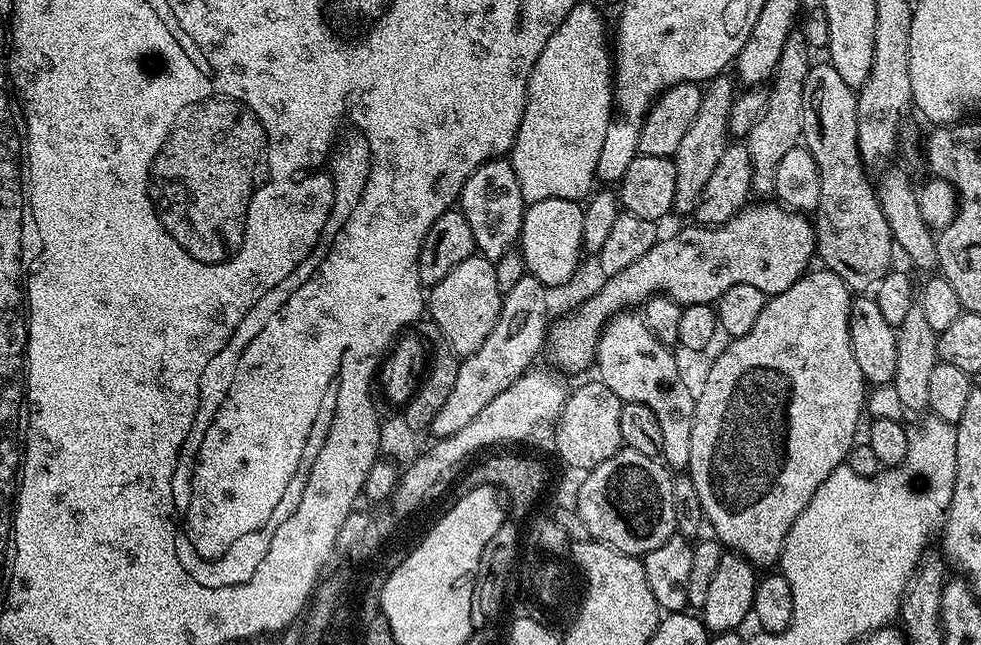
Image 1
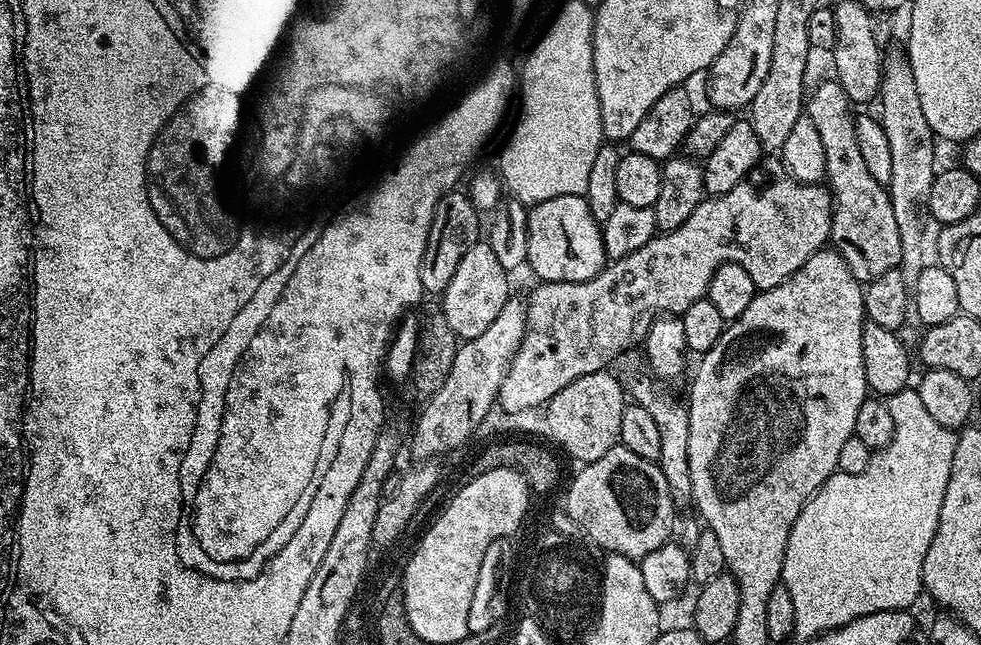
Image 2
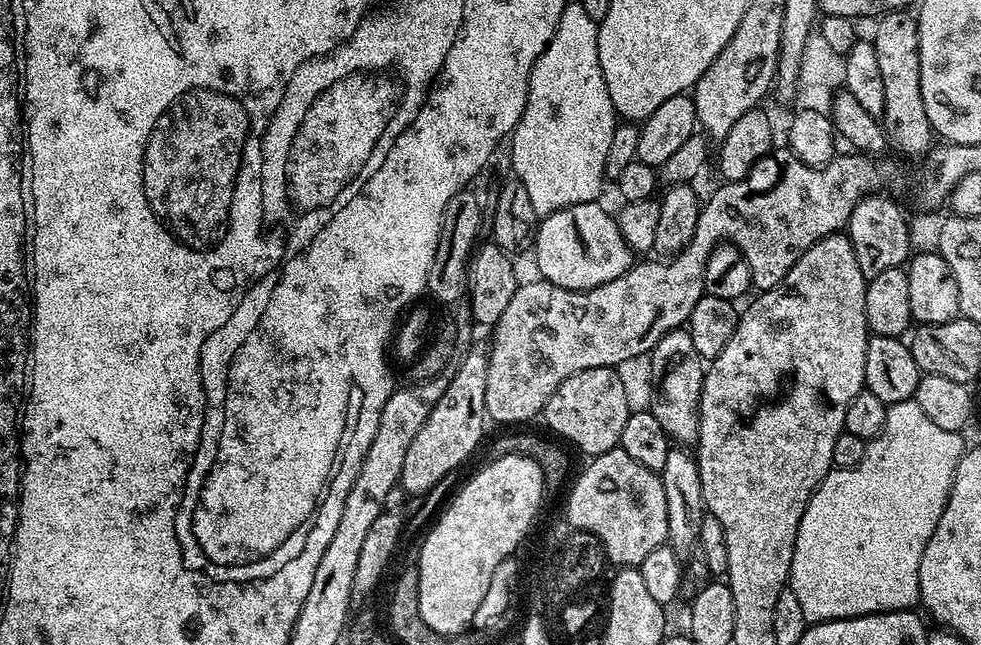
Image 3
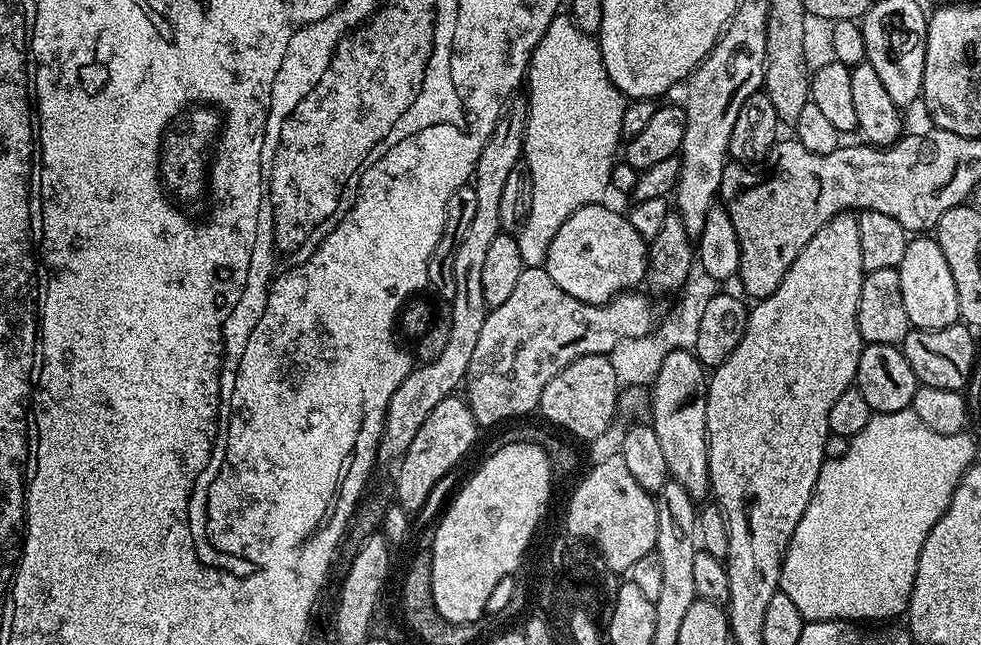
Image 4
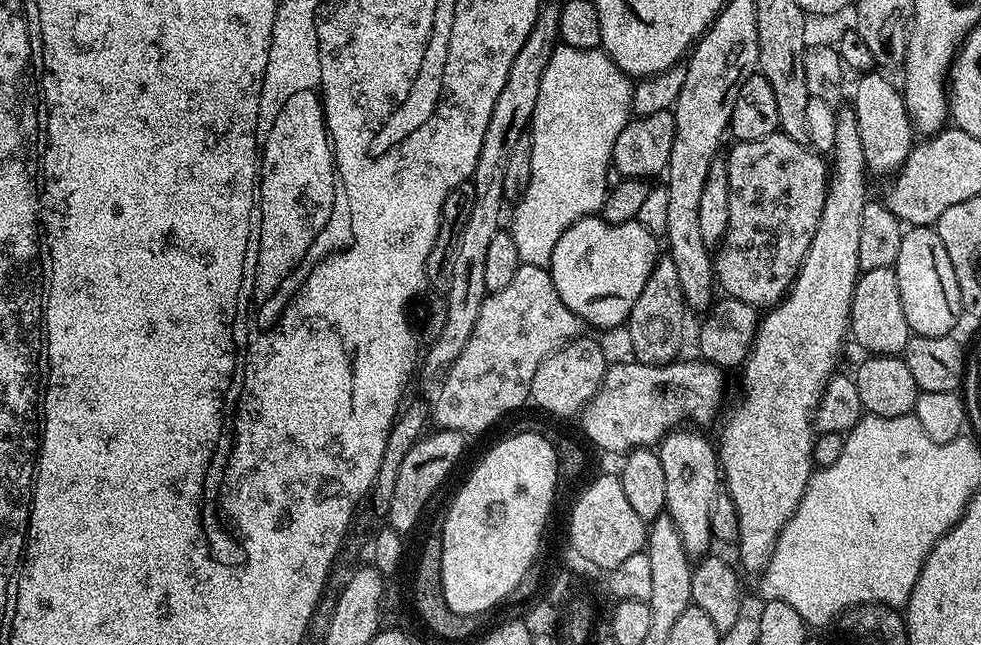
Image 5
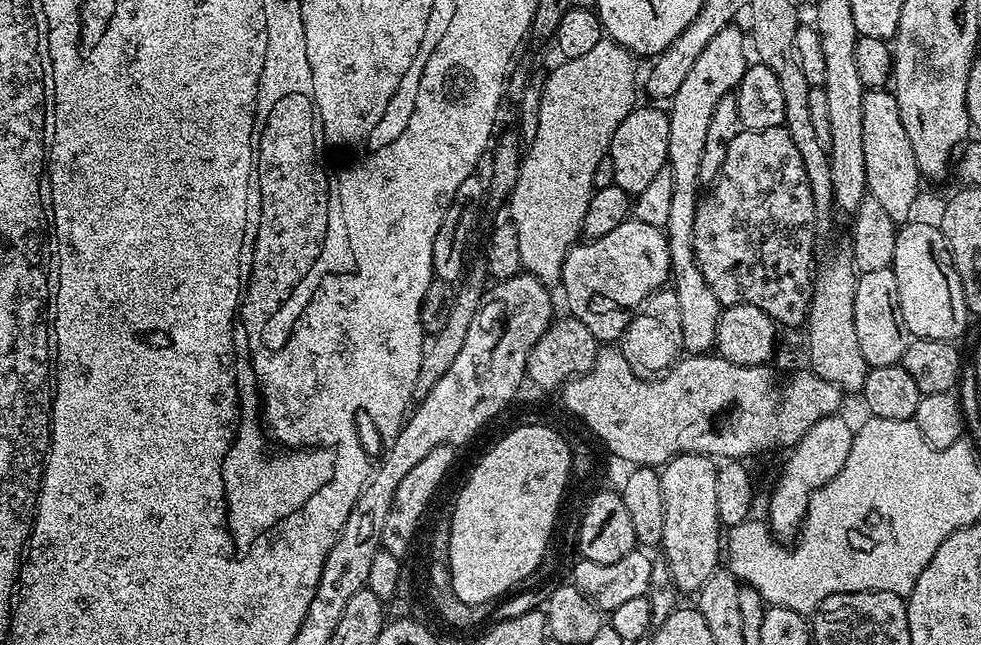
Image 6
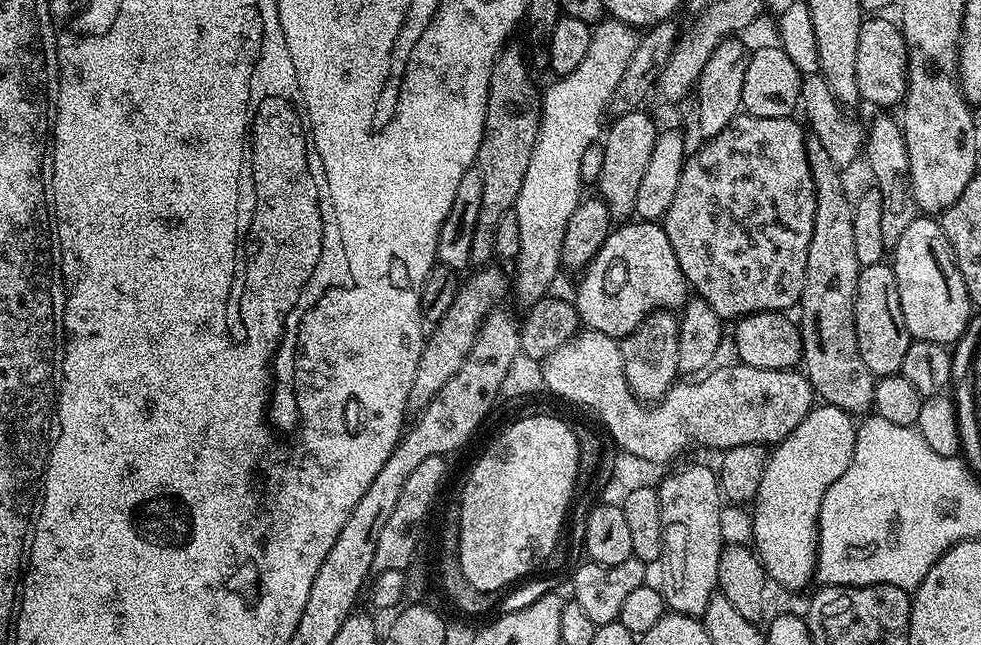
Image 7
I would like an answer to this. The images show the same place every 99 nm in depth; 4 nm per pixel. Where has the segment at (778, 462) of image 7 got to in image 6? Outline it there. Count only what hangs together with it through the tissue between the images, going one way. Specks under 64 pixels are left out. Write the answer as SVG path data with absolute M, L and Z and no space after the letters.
M843 415L827 416L819 419L801 438L796 447L787 453L788 461L776 480L776 504L780 508L772 508L766 515L766 523L773 535L784 540L791 541L800 531L804 523L804 512L808 508L808 500L822 485L830 482L842 466L846 466L846 458L850 454L850 446L853 445L855 431L853 425L849 425Z

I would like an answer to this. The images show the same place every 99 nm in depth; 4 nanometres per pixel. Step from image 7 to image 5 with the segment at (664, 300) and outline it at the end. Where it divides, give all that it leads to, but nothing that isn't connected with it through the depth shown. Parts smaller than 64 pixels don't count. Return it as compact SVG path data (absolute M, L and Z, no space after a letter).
M595 215L574 222L558 238L552 255L550 271L558 298L591 327L592 324L596 328L616 328L619 324L621 327L656 265L656 244L657 237L651 236L635 219L611 224Z

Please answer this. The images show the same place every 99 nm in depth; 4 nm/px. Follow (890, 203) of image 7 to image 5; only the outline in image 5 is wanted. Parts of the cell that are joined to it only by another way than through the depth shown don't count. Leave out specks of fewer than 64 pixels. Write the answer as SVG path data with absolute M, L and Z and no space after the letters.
M880 70L863 73L856 84L856 89L850 92L850 107L858 118L858 134L862 138L862 154L866 158L866 166L873 177L891 177L899 172L912 152L914 129L912 118L906 110L904 93L896 88Z

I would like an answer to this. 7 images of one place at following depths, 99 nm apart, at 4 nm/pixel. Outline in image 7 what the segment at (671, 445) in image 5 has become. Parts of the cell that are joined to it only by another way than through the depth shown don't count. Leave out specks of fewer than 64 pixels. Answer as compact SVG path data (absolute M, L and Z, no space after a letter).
M692 464L670 473L660 482L664 581L659 581L658 587L672 612L700 618L718 592L718 562L725 546L720 521L720 477L715 467Z

